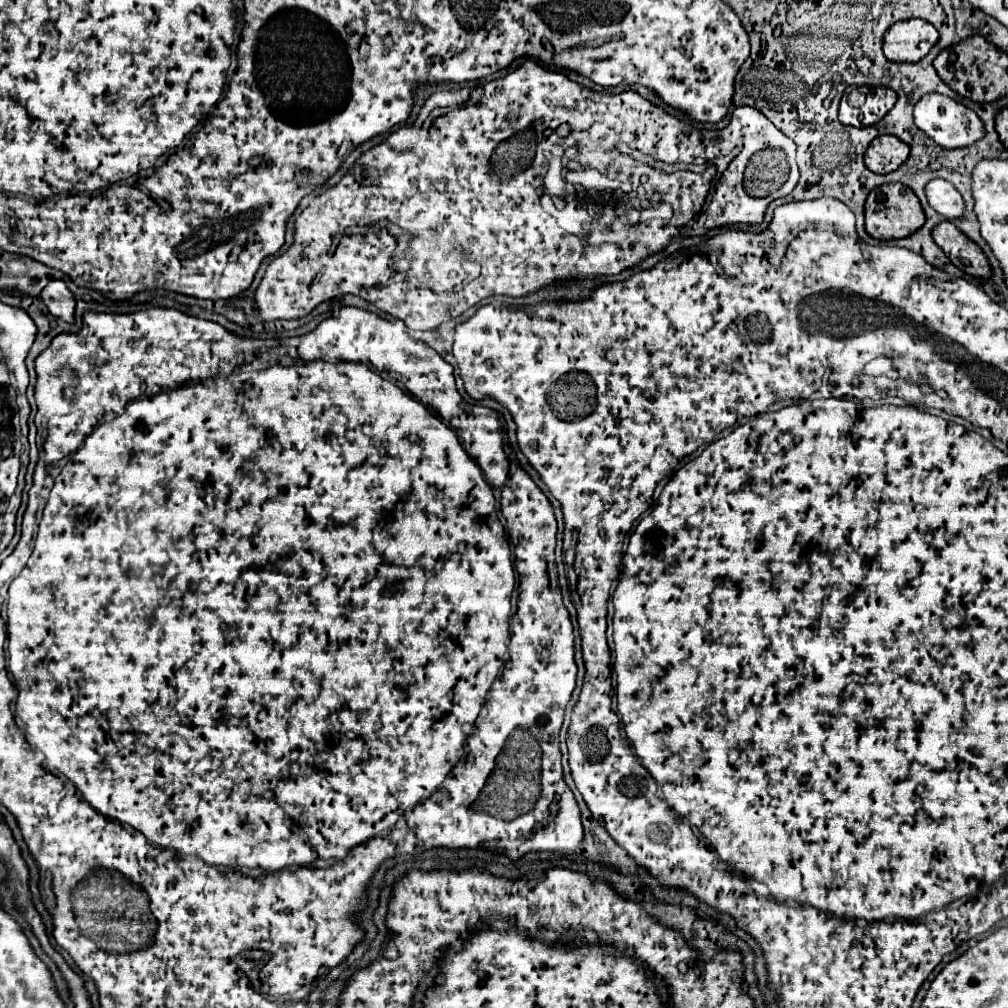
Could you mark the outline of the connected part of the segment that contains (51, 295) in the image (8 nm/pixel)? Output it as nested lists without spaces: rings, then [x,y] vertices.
[[[50,280],[48,286],[42,290],[40,298],[46,304],[46,308],[50,310],[50,314],[62,318],[64,322],[70,322],[70,324],[74,322],[76,300],[72,292],[68,290],[68,286],[64,284],[64,280]]]

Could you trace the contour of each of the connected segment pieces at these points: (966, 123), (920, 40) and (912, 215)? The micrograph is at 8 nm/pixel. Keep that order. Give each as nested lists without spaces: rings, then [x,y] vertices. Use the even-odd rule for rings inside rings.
[[[930,92],[916,102],[914,124],[946,150],[954,150],[954,148],[974,144],[976,140],[980,140],[984,136],[984,124],[974,110],[970,110],[968,106],[964,106],[964,104],[944,96],[944,94],[938,94],[938,92]]]
[[[920,18],[892,24],[884,34],[884,56],[892,62],[918,62],[938,42],[938,32],[932,24]]]
[[[890,182],[890,184],[874,188],[866,198],[864,216],[866,216],[866,232],[878,240],[906,238],[924,224],[924,210],[920,206],[920,200],[908,186],[900,182]]]

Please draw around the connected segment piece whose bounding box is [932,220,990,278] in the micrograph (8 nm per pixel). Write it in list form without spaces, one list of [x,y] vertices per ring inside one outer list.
[[[940,222],[932,230],[932,238],[938,244],[938,248],[950,258],[954,266],[958,266],[962,272],[970,276],[990,276],[990,266],[976,242],[972,242],[968,236],[964,236],[952,222]]]

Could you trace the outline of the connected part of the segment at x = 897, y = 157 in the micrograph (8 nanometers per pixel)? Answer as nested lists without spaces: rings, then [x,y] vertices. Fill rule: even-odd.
[[[884,134],[870,142],[864,154],[864,164],[868,170],[876,174],[888,174],[894,172],[908,156],[910,156],[908,144],[904,144],[896,136]]]

